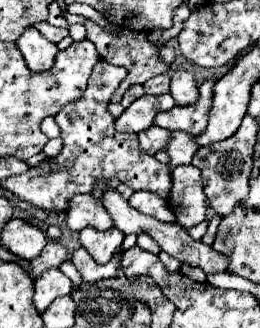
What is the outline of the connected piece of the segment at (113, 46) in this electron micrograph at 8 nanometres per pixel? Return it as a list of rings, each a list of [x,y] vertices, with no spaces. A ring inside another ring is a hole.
[[[75,16],[75,18],[71,18],[71,20],[77,20],[77,22],[81,22],[81,24],[87,28],[87,40],[91,40],[91,42],[95,44],[97,54],[99,54],[105,62],[117,64],[117,66],[123,66],[123,68],[129,70],[125,82],[123,82],[123,84],[119,86],[119,90],[113,94],[113,102],[121,102],[121,98],[123,98],[123,94],[125,94],[125,90],[127,90],[129,86],[133,86],[133,84],[145,84],[151,76],[159,76],[159,74],[163,74],[163,72],[169,70],[169,66],[167,66],[167,64],[159,58],[159,54],[157,54],[159,46],[157,46],[157,44],[151,44],[151,42],[147,40],[147,34],[145,34],[145,32],[121,30],[121,34],[113,36],[113,34],[105,32],[101,26],[97,26],[95,22],[91,22],[91,20],[83,18],[83,16]]]

